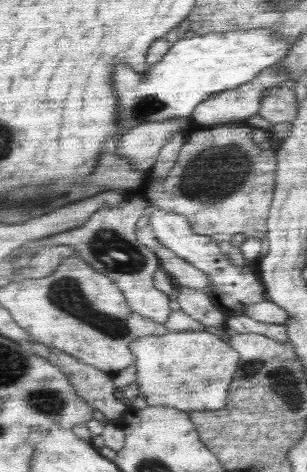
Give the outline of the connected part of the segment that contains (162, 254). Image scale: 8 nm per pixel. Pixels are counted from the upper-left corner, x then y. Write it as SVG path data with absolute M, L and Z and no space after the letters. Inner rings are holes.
M159 241L155 252L158 261L160 261L160 268L174 276L178 285L188 286L203 293L210 290L210 277L208 277L208 273L198 270L182 258L178 258L172 250L164 248L164 245L160 244Z

